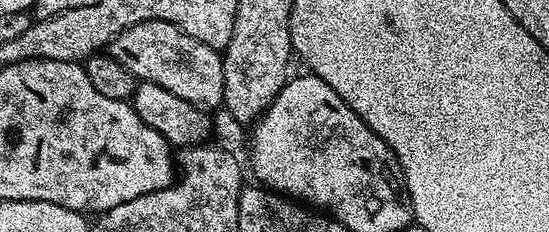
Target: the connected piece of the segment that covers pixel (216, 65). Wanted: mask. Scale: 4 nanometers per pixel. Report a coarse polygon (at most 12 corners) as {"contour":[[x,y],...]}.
{"contour":[[148,20],[108,47],[138,82],[222,106],[222,55]]}

